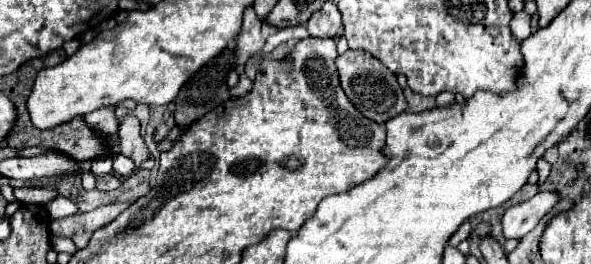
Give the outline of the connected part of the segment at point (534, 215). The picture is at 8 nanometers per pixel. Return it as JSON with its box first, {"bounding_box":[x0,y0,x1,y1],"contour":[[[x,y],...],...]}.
{"bounding_box":[503,192,561,238],"contour":[[[539,192],[523,204],[511,206],[503,216],[503,234],[507,238],[523,238],[537,222],[561,200],[557,192]]]}

